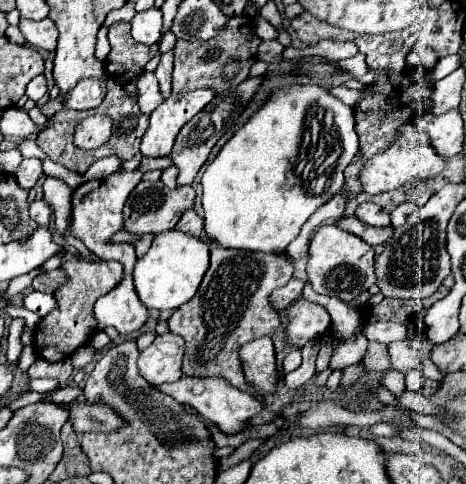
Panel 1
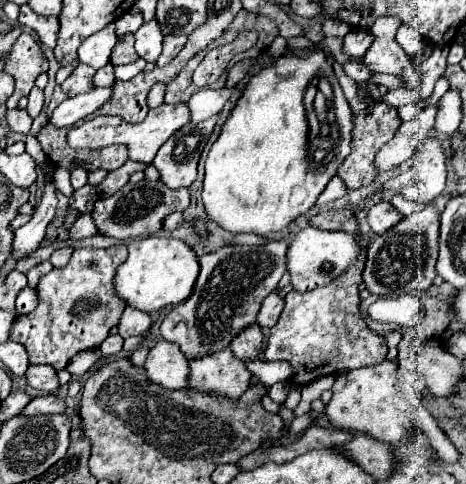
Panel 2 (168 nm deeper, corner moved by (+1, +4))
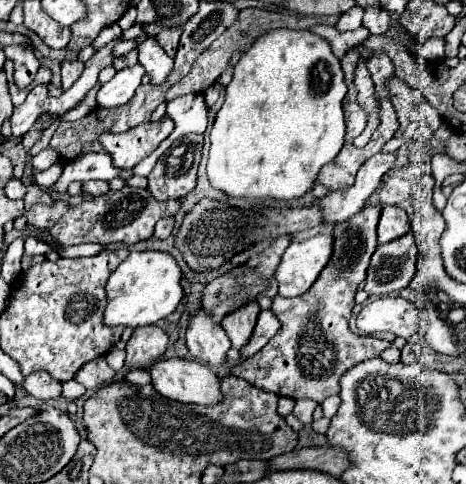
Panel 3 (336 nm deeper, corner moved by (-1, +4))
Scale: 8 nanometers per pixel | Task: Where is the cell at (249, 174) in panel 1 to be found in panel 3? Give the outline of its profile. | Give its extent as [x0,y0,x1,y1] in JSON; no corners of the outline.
[206,30,346,200]

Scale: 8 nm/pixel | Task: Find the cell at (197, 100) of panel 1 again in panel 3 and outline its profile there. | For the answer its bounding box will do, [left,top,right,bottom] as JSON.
[100,118,174,170]

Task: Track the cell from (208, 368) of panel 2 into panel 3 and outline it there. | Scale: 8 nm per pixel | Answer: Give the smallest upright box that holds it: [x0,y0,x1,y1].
[186,306,230,368]

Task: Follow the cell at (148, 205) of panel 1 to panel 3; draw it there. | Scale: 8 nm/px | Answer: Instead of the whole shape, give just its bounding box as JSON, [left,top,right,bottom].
[52,186,178,246]

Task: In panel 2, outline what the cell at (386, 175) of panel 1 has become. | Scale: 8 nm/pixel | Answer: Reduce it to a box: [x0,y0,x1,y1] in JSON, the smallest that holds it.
[338,102,400,188]

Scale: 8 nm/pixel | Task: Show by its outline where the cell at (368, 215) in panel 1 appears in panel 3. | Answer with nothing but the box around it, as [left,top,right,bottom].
[378,206,410,244]

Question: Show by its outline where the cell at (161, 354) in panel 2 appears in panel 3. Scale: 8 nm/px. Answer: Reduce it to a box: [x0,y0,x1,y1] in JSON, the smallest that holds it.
[150,358,222,406]

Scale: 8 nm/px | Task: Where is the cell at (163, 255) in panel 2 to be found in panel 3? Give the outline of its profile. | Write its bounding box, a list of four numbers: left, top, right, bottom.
[104,252,182,328]

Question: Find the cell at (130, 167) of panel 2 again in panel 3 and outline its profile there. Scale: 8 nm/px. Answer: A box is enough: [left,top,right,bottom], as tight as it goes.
[82,180,110,196]

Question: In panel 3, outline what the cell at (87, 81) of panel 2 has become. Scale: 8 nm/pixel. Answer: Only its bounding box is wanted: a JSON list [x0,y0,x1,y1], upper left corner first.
[60,60,84,90]

